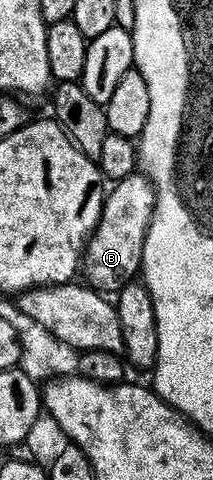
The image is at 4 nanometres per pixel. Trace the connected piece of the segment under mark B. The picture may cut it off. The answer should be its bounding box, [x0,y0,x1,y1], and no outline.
[83,174,154,293]

